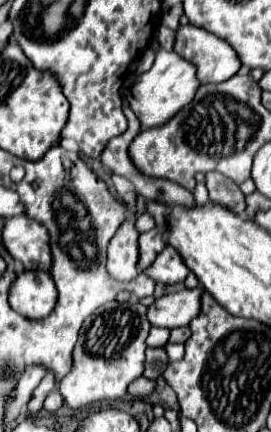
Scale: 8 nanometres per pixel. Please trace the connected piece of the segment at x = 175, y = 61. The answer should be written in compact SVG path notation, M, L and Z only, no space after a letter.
M155 38L151 40L149 48L155 50L153 66L147 72L139 74L135 78L135 82L125 90L125 96L127 96L133 112L141 120L143 128L161 126L167 120L171 120L183 106L187 106L191 102L191 98L195 96L195 90L199 88L199 80L195 76L195 66L191 62L177 56L177 52L173 52L173 50L171 52L163 50Z

